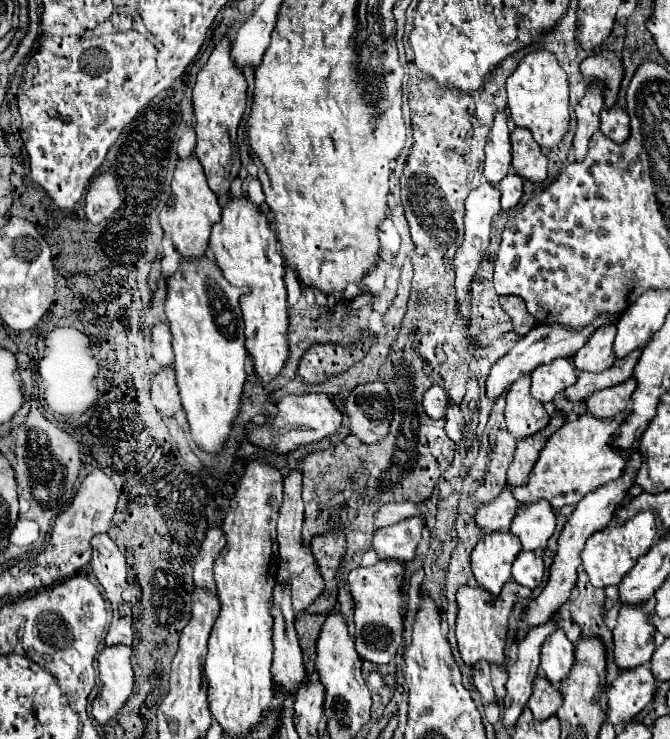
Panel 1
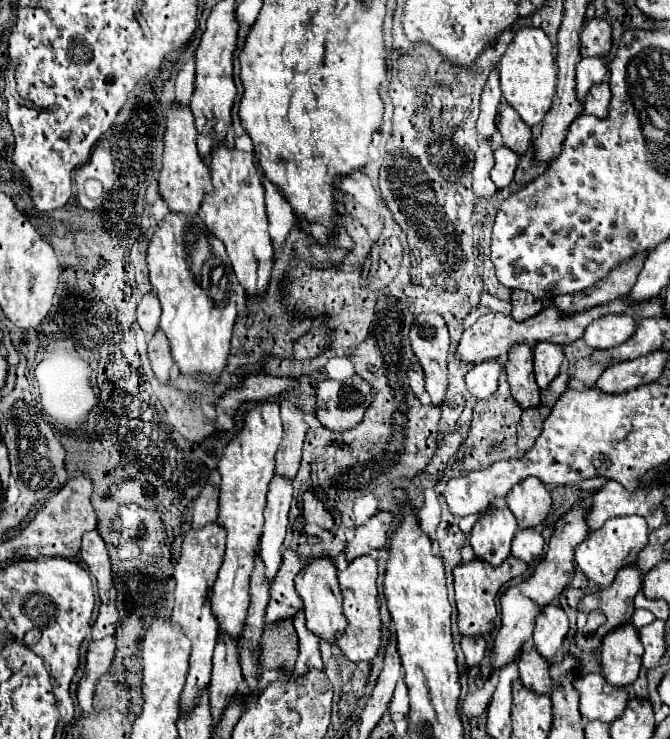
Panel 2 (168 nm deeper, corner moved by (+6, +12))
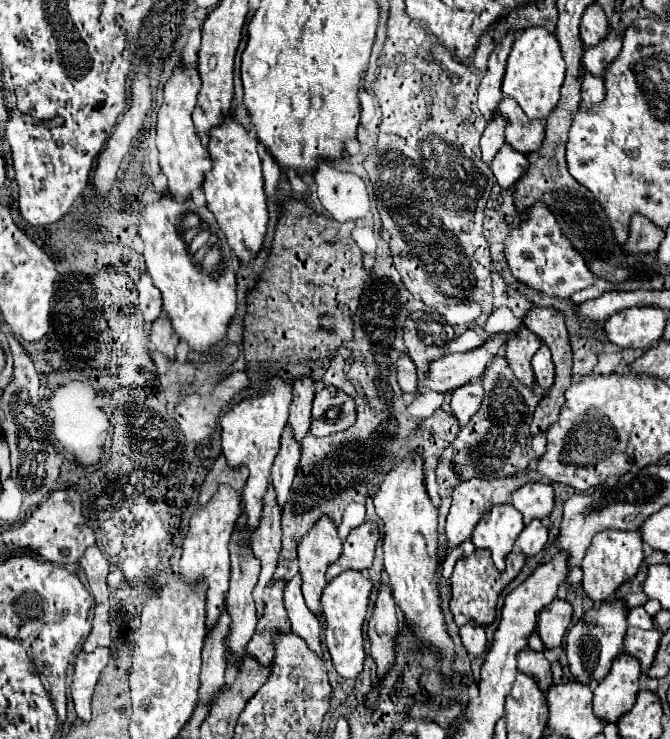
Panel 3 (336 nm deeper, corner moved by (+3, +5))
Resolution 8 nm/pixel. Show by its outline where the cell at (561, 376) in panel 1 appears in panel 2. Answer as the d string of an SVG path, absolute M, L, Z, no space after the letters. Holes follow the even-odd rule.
M541 342L541 344L537 344L533 354L535 354L535 378L537 378L537 384L539 384L539 388L547 388L549 382L559 374L561 362L565 360L563 346Z

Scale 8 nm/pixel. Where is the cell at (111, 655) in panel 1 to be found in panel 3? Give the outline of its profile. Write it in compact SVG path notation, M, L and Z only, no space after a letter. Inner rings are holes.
M98 647L92 653L80 653L76 657L70 695L74 701L76 713L82 721L90 719L92 693L94 693L94 687L96 687L96 681L98 681L102 669L108 665L108 659L110 659L110 649L106 649L106 647Z

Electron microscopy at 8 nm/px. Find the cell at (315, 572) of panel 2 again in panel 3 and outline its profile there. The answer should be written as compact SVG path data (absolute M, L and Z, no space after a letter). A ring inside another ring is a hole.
M322 517L308 535L300 541L298 547L298 563L302 575L302 593L308 609L314 611L316 617L322 617L320 595L326 581L326 571L342 553L342 541L338 539L338 531L330 519Z

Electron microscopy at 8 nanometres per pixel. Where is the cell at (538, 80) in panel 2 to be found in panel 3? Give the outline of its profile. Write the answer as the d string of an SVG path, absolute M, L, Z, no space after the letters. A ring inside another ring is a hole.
M530 27L514 41L508 55L506 75L502 81L502 93L516 99L528 119L546 119L560 99L560 87L564 81L564 59L560 53L558 39L544 27Z

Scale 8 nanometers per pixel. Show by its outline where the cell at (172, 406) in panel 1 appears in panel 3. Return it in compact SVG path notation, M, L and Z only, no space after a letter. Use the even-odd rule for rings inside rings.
M160 315L160 319L156 319L152 323L150 343L154 343L154 349L160 351L168 361L174 359L174 349L178 345L178 335L172 331L172 325L168 323L166 315Z

